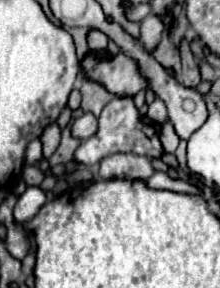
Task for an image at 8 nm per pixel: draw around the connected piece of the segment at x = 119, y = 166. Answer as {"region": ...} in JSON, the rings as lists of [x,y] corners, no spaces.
{"region":[[[115,153],[111,157],[105,157],[101,161],[99,177],[111,179],[111,177],[129,177],[129,179],[149,179],[153,175],[151,161],[147,157],[135,155],[135,153]]]}

